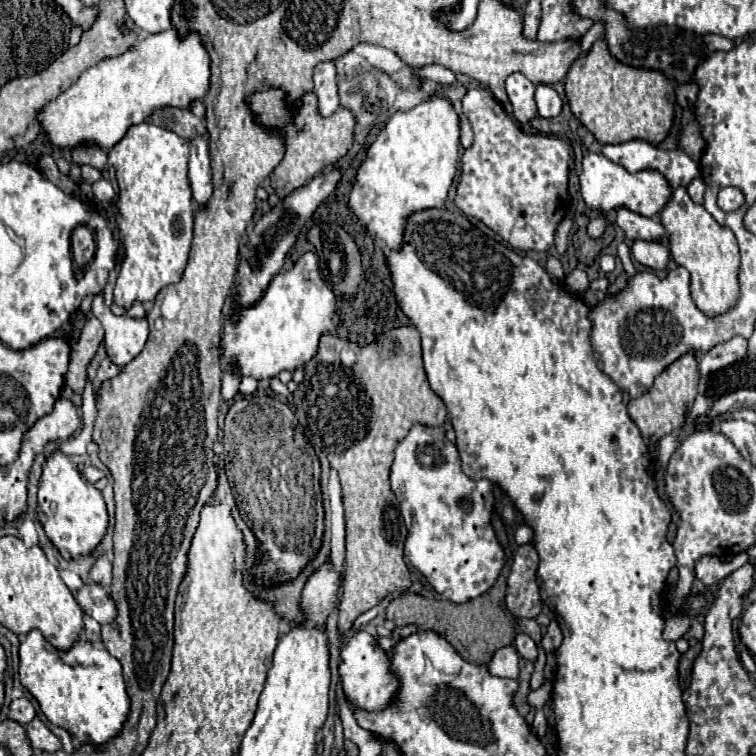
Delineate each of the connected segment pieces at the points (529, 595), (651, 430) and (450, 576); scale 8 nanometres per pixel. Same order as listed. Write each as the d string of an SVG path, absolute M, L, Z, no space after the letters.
M524 544L514 554L512 572L508 576L506 606L514 616L536 618L542 610L538 582L536 582L538 554L532 544Z
M684 354L654 380L654 386L646 394L630 400L628 414L634 420L634 424L640 428L640 434L646 444L656 444L662 436L678 430L684 424L686 412L690 410L698 394L696 390L698 380L700 380L700 374L698 374L698 364L696 364L694 354Z
M414 424L408 436L398 444L394 464L392 464L392 492L400 504L400 514L408 528L406 538L406 560L410 560L416 570L434 586L438 594L450 592L452 602L468 602L484 594L496 582L500 570L504 568L504 552L490 524L494 508L494 494L490 480L472 480L460 468L460 456L456 446L446 438L442 428L430 428Z

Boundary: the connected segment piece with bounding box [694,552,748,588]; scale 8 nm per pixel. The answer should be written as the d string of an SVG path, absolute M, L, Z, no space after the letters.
M742 552L742 554L736 554L730 562L722 562L718 556L702 556L698 562L696 562L696 578L700 582L704 582L706 588L712 588L716 586L720 580L724 580L728 574L732 574L734 570L738 570L740 566L744 566L748 562L748 554Z

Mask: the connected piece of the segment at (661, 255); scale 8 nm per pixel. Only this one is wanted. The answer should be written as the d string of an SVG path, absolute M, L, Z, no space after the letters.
M636 240L632 256L652 270L664 270L670 260L670 250L662 240Z

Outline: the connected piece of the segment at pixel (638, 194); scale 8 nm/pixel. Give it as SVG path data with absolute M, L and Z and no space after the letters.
M588 152L582 162L582 176L580 176L580 188L582 188L582 198L588 204L588 208L596 212L612 212L618 206L626 206L632 212L638 212L642 216L656 216L670 200L672 188L668 180L658 172L658 170L642 170L630 174L626 168L620 164L610 162L606 156L598 152Z

